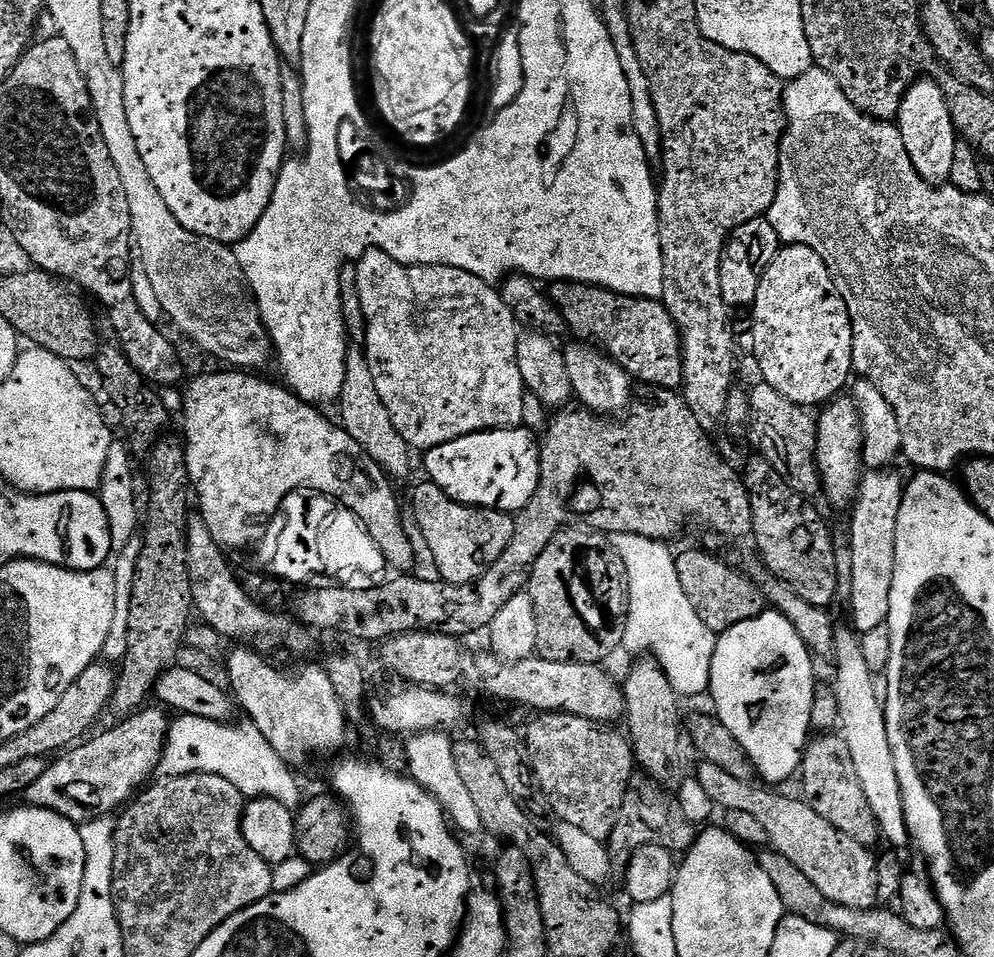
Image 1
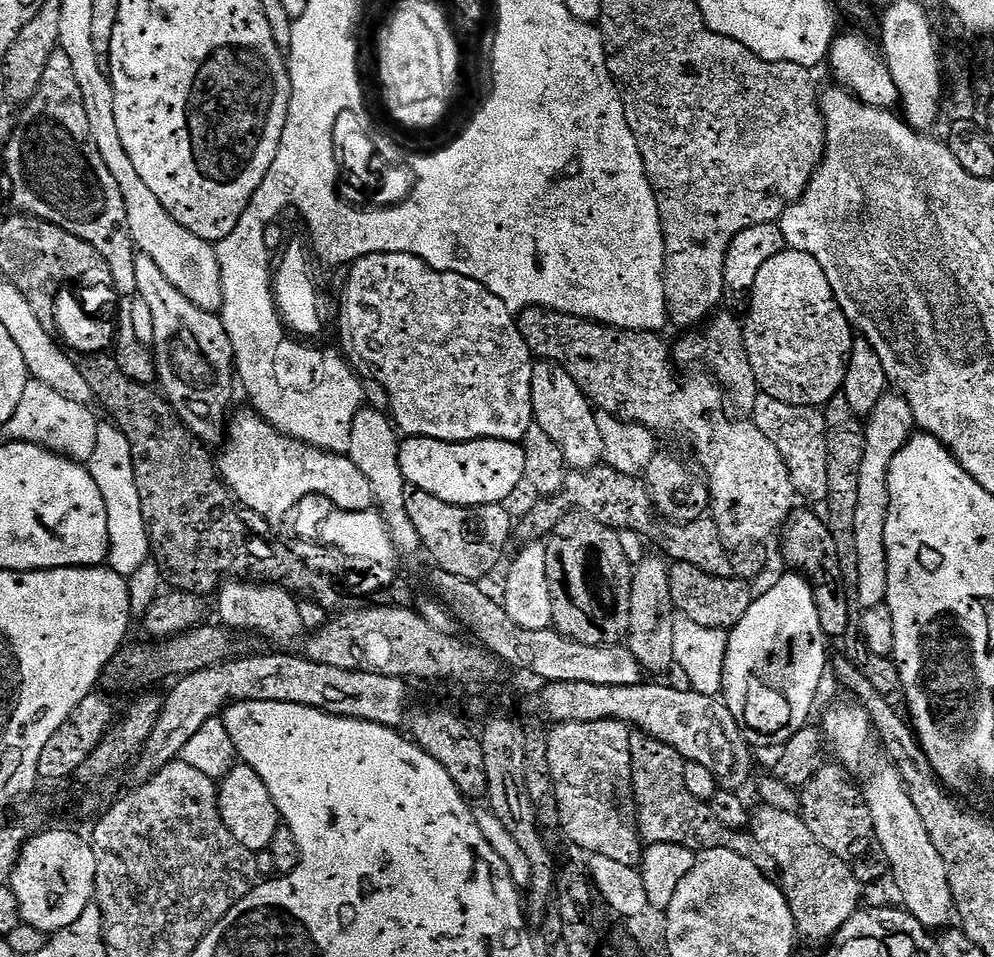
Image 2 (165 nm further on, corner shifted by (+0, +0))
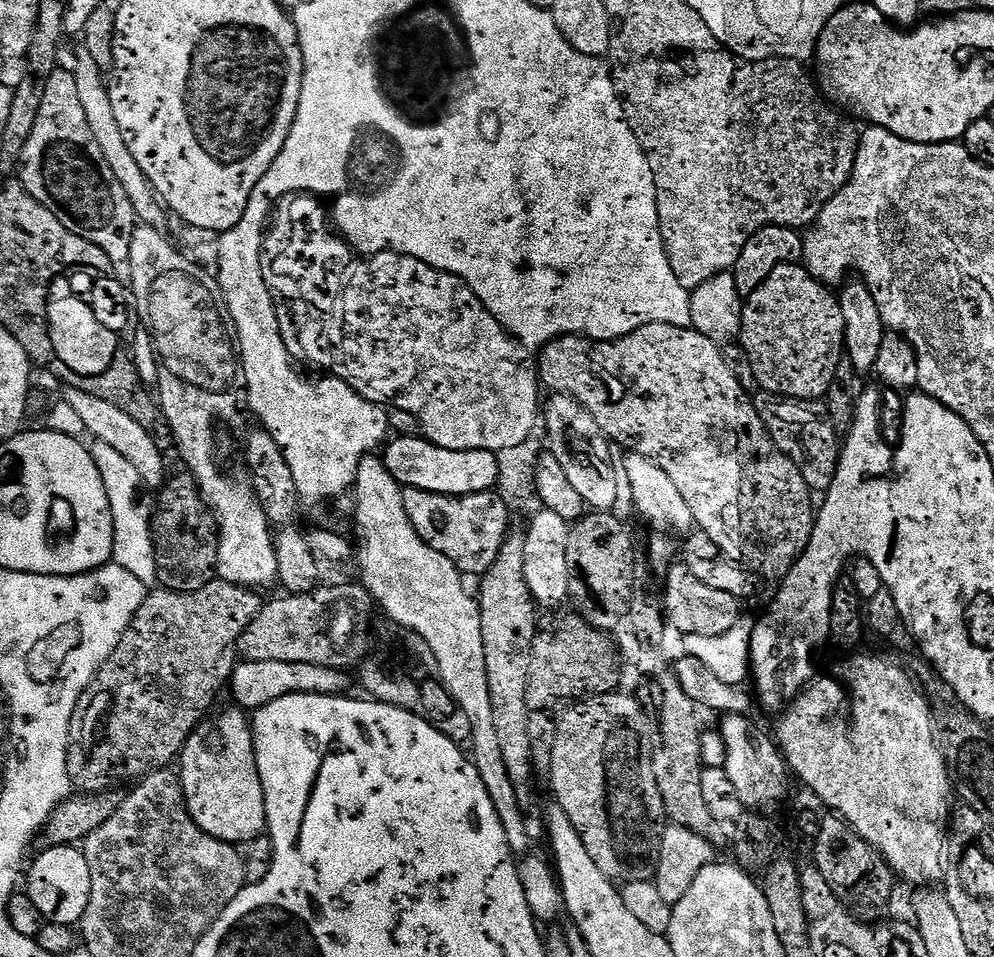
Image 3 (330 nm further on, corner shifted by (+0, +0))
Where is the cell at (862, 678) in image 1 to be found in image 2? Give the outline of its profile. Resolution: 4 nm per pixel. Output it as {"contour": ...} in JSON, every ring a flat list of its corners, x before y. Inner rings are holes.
{"contour":[[891,766,878,769,869,778,868,788,863,789,863,794,874,818,878,842,882,842,887,867,892,867,896,888,904,899,903,907,914,918,918,918,923,928,943,929,949,923,947,920,954,916,950,882,946,878,946,862,942,862,942,854,934,850,934,842,930,842,930,834,926,834,926,825,914,807,914,802,910,802,910,794,898,770]]}

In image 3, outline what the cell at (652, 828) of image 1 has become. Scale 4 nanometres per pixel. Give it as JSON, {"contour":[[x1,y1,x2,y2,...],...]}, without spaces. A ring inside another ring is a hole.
{"contour":[[641,644,636,648,632,656,638,674,634,694,655,724,657,740,652,744,652,765,654,782,658,782,658,794,662,794,664,815,671,823,694,830,694,834,706,838,713,846,727,845,729,833,725,825,719,824,714,814,710,814,702,795,705,766,700,750,702,725,698,720,698,706,682,690,671,661,664,658,661,649]]}

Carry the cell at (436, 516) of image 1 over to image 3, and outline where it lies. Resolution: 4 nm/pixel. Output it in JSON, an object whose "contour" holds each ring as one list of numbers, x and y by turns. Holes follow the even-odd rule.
{"contour":[[404,488,404,505,414,530,418,530,420,537,438,550,438,554,446,554,461,574,481,577,488,572,510,531,510,507,495,491,469,496,443,496,417,488]]}

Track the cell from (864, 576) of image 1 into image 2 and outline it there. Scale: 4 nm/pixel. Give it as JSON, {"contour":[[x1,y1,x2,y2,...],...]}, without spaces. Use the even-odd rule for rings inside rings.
{"contour":[[895,390,878,398,878,406,867,416,864,425,866,454,863,455,862,474,859,475,858,506,855,511,855,544,858,545,859,601,866,608,885,603,888,598,888,559,886,558,886,514,890,506,888,471,894,454,902,450,917,431,910,402]]}

